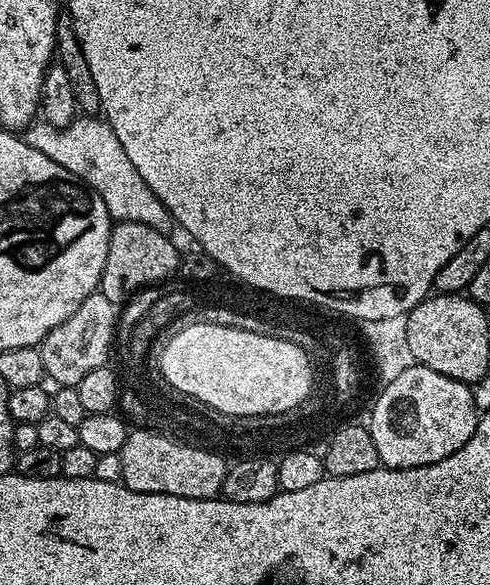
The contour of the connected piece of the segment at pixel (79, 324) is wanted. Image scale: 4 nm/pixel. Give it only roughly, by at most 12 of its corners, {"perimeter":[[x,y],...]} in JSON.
{"perimeter":[[91,293],[39,343],[57,386],[108,365],[118,306]]}

